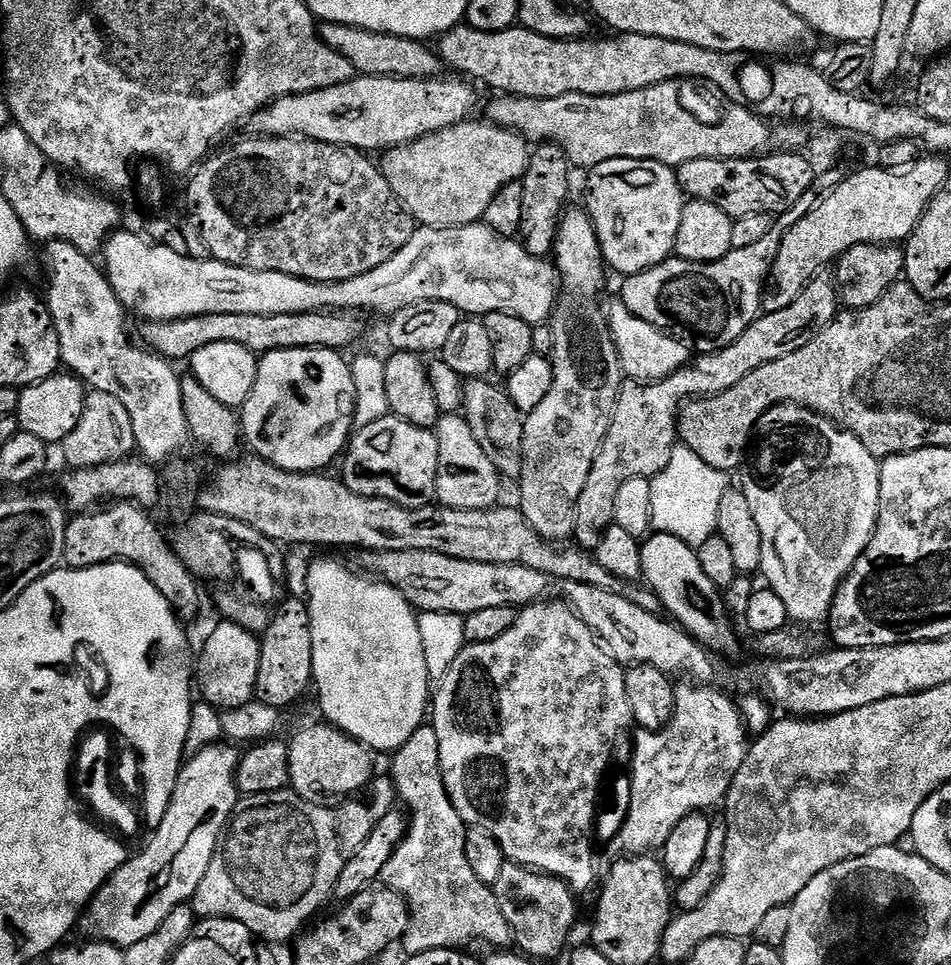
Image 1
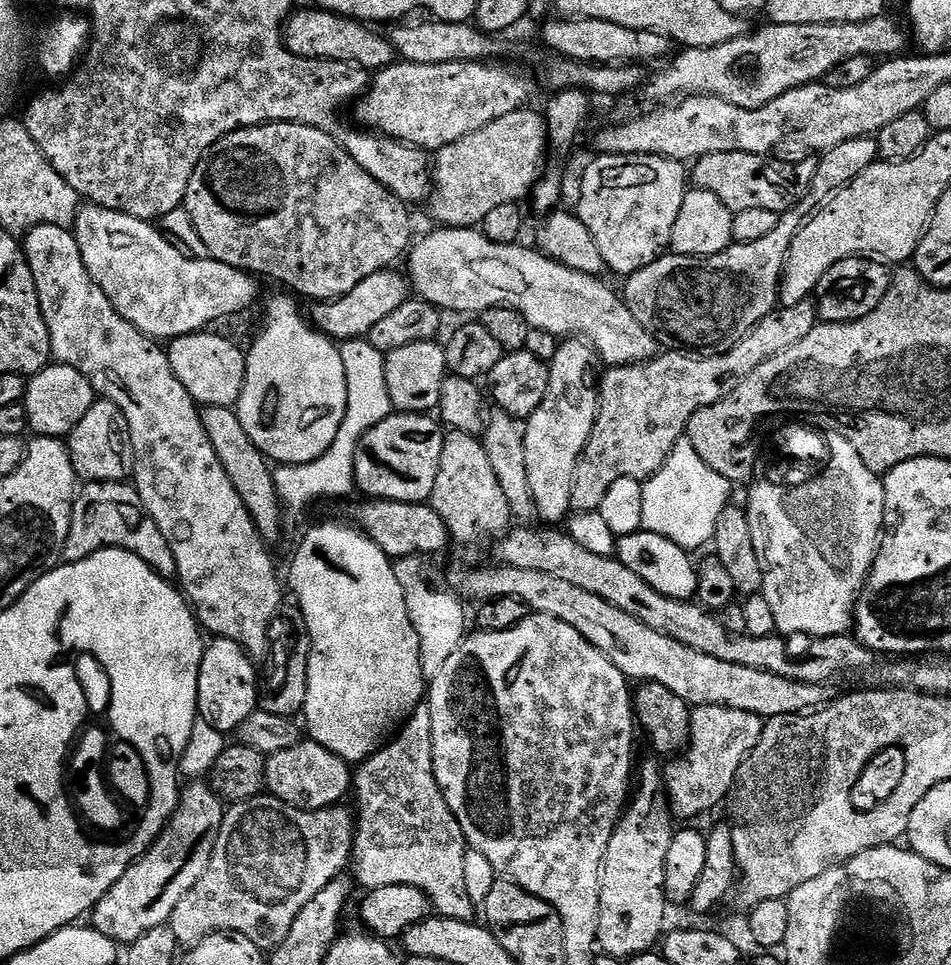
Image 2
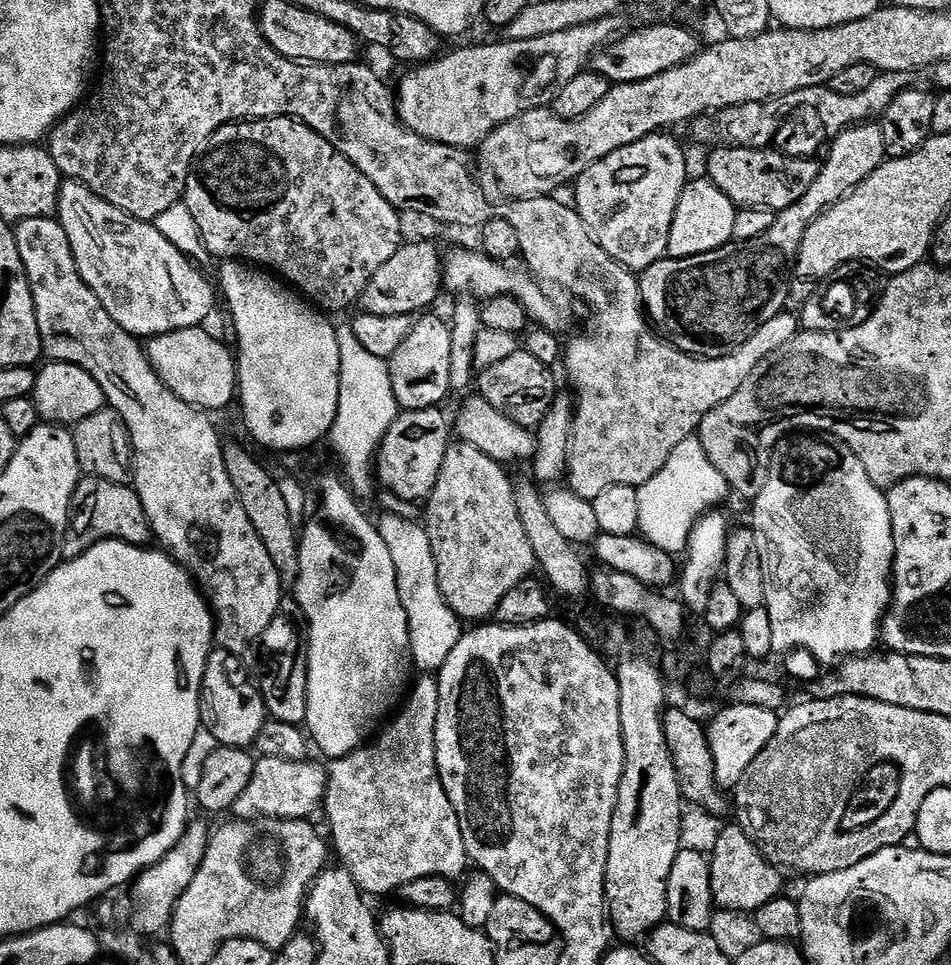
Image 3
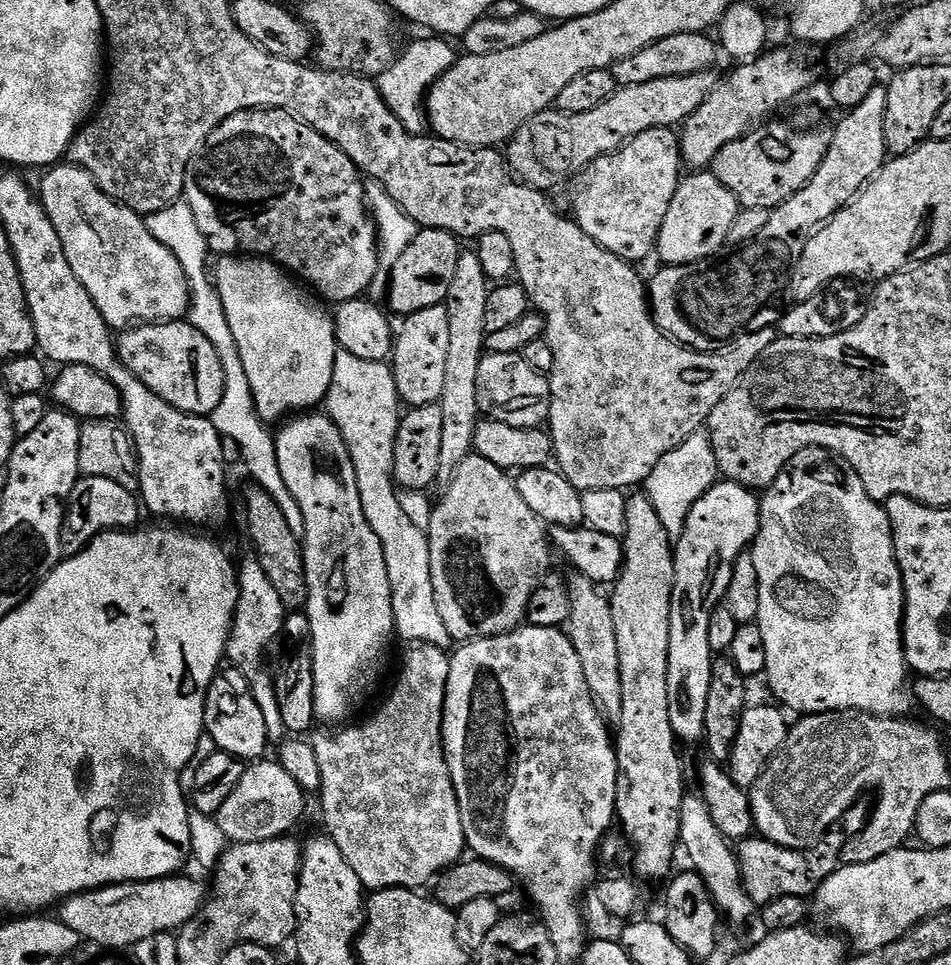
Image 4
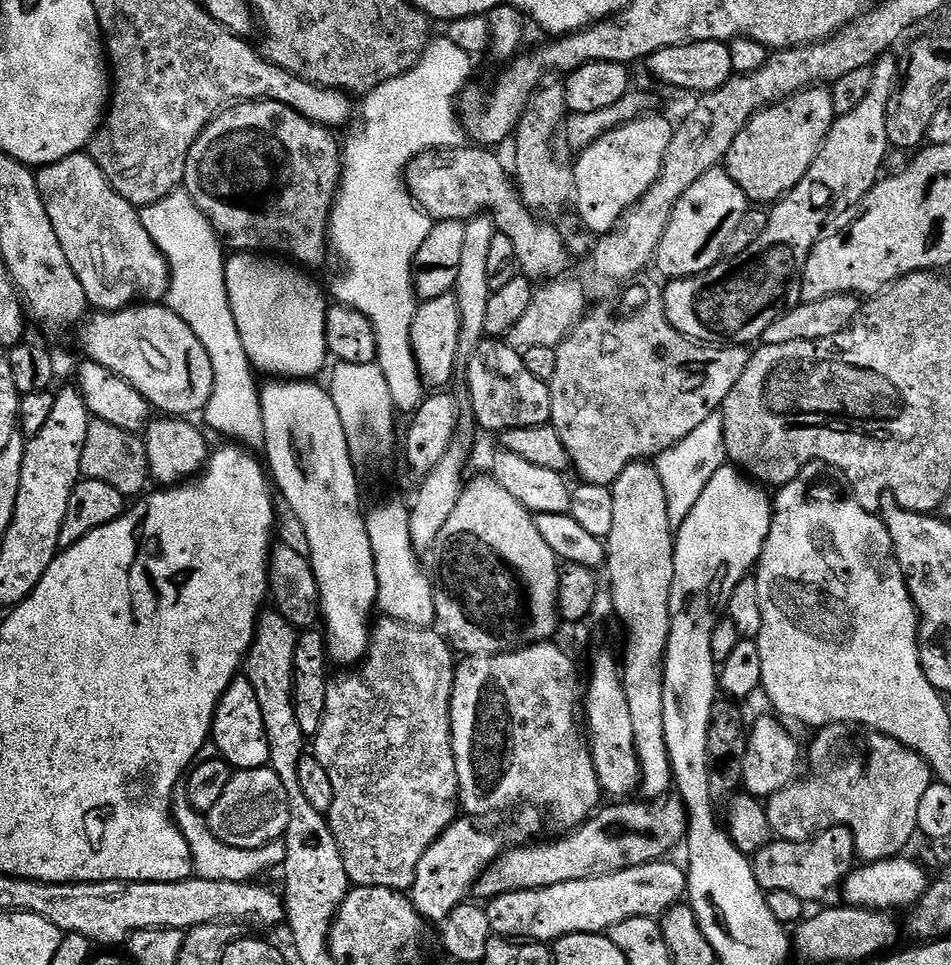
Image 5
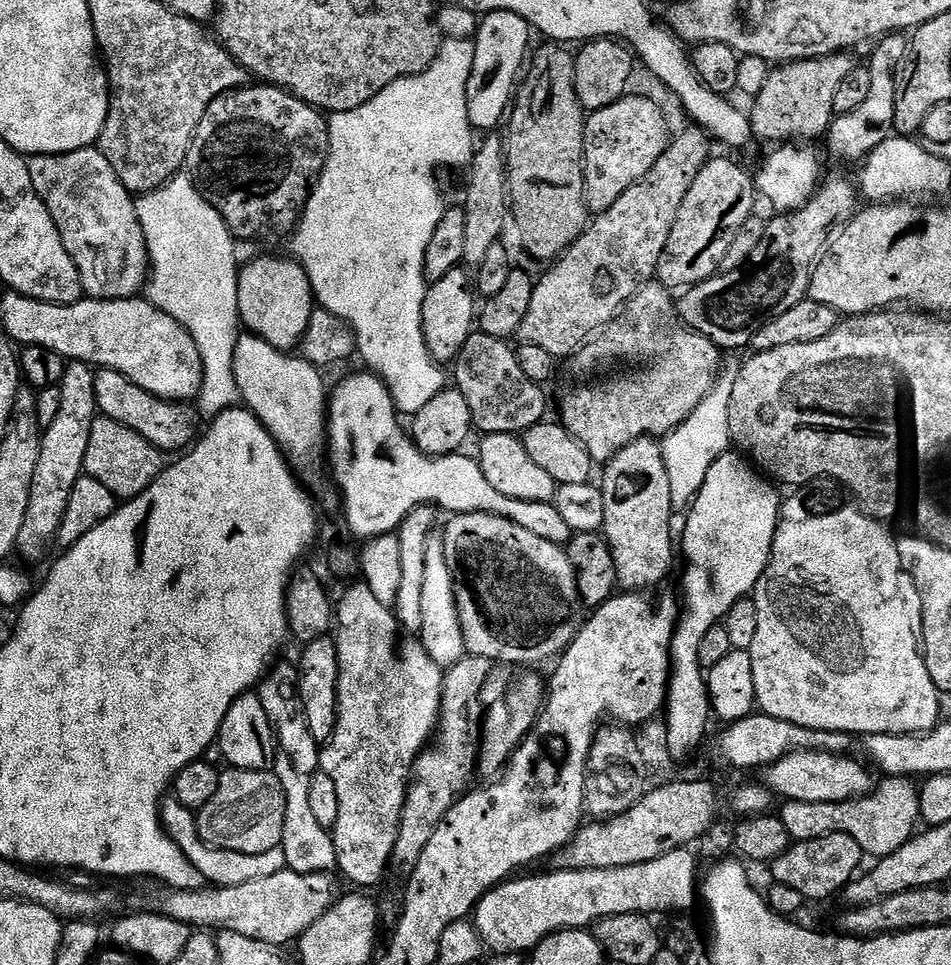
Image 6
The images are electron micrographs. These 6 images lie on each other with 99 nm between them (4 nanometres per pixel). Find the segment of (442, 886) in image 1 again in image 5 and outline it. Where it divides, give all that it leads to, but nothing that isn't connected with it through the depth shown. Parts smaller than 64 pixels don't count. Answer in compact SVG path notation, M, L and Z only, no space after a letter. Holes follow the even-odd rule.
M380 618L371 629L368 641L368 652L362 663L355 670L344 670L340 677L329 679L326 690L326 710L322 718L322 726L314 738L314 755L322 762L322 770L330 774L330 782L334 785L334 804L326 814L330 830L336 839L338 850L342 854L342 862L346 866L349 881L358 888L393 888L396 892L407 893L416 881L418 862L422 862L422 854L430 850L437 838L452 825L458 816L458 778L454 766L454 750L452 749L452 719L450 718L450 702L452 687L456 677L457 657L447 640L439 631L432 628L419 628L413 624L403 624L397 620Z

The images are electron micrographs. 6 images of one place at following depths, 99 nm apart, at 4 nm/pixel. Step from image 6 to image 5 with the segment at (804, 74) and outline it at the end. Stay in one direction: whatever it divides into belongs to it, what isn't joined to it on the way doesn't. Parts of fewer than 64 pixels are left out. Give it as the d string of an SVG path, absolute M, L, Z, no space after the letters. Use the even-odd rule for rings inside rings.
M824 86L803 88L777 104L755 112L738 138L734 138L722 161L723 167L728 176L738 182L738 190L746 194L749 202L756 206L771 205L806 178L806 170L810 170L814 158L818 158L835 120L831 91Z

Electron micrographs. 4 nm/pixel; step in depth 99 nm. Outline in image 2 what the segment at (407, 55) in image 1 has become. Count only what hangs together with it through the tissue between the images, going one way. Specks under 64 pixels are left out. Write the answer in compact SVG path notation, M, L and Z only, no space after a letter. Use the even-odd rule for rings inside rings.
M313 6L313 8L304 8L301 12L300 9L293 11L282 29L282 35L284 37L284 45L295 56L301 56L307 60L333 60L343 64L354 64L358 68L367 68L369 70L389 68L397 59L396 52L392 49L392 44L387 35L380 33L379 36L372 28L375 27L359 20L351 20L349 16L339 16L337 12L325 12L323 8Z

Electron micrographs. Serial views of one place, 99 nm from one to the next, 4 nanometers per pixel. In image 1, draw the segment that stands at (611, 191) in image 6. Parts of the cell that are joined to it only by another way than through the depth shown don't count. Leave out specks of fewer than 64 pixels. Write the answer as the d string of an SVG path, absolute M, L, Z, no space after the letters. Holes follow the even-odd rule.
M614 158L613 160L607 160L602 162L598 166L594 166L587 173L588 176L588 204L586 203L586 211L588 217L592 220L594 230L598 234L598 240L602 246L602 252L604 254L605 265L609 269L612 268L616 272L621 272L621 277L627 278L638 274L639 272L645 272L650 270L654 266L658 266L663 260L669 259L676 251L676 239L678 238L678 226L682 223L682 210L686 203L686 197L684 191L678 186L678 178L676 177L673 169L666 167L662 162L657 160L635 160L634 158Z

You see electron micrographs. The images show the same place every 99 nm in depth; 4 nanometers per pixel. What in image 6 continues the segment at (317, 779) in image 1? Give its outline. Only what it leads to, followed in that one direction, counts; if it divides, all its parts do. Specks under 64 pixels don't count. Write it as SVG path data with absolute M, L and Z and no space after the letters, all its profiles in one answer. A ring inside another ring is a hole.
M228 768L221 771L218 782L218 794L210 798L208 805L199 809L196 817L198 834L207 848L230 850L234 854L266 854L280 847L282 830L286 822L286 794L282 790L282 782L278 782L275 771L255 772L241 768Z

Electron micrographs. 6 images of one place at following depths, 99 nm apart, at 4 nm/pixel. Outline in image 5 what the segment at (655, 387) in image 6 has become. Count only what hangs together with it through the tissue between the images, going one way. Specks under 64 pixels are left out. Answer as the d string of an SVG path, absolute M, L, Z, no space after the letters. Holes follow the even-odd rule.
M640 278L629 283L623 289L623 291L625 290L624 297L617 304L600 304L597 308L596 305L589 307L583 318L572 327L571 334L565 337L563 342L555 348L558 354L558 366L554 369L554 378L551 384L548 385L550 402L552 403L550 423L552 429L558 434L558 438L562 440L562 446L566 448L571 467L574 472L576 468L577 474L580 475L579 479L586 484L610 486L616 481L618 474L622 474L622 470L626 470L626 466L661 456L666 450L670 450L678 442L682 442L682 438L686 438L686 434L698 430L698 426L702 426L702 422L706 422L706 418L713 416L717 409L723 405L724 399L730 394L730 390L734 390L738 378L742 378L742 370L746 370L748 365L750 352L747 347L702 344L699 340L691 340L689 336L683 336L681 332L674 330L666 318L664 293L661 285L659 283L656 285L652 280L644 279Z

